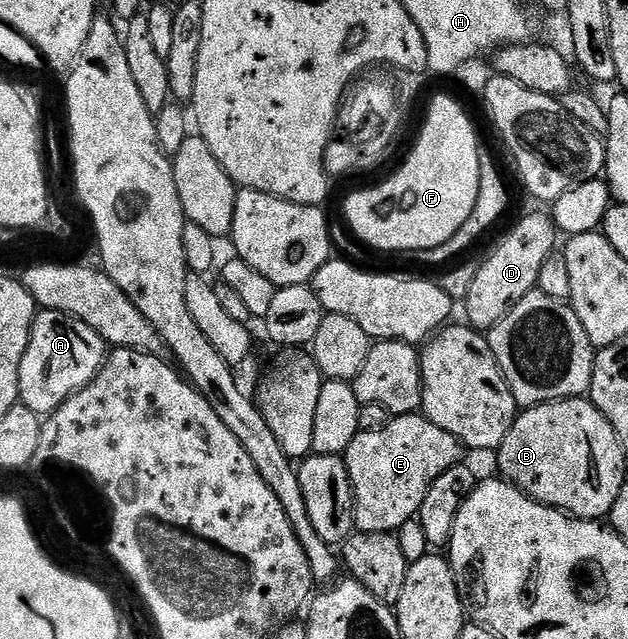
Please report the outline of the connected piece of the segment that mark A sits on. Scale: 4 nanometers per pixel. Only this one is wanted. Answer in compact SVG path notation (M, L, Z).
M51 309L35 312L28 351L24 351L24 359L20 363L18 395L21 404L26 405L31 411L39 415L54 413L69 397L82 390L102 369L107 352L106 340L100 335L96 335L96 331L92 331L92 327L88 327L88 323Z

